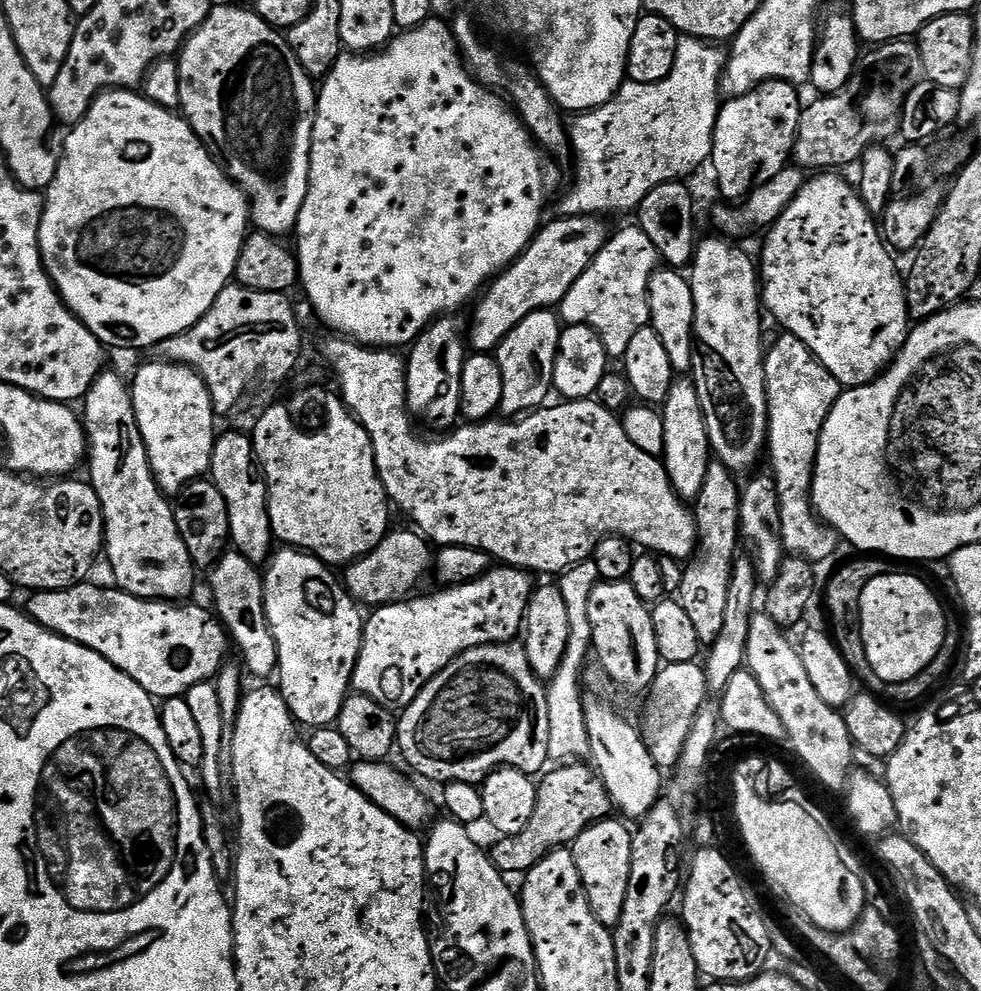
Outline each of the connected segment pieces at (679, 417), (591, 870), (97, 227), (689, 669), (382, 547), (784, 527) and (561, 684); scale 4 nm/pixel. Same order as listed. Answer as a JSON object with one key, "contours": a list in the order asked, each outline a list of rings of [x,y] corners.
{"contours":[[[[680,378],[675,381],[662,405],[662,415],[666,426],[666,446],[664,447],[664,469],[668,472],[670,482],[674,490],[685,502],[695,501],[696,495],[702,490],[702,482],[706,482],[706,470],[710,463],[710,449],[708,447],[708,431],[706,430],[706,418],[702,414],[702,402],[698,402],[698,390],[695,383],[688,378]]],[[[616,818],[600,820],[592,824],[570,846],[574,862],[578,866],[578,874],[582,878],[582,886],[586,898],[590,902],[590,910],[594,910],[594,918],[602,922],[608,929],[616,927],[618,918],[622,918],[622,905],[626,903],[626,886],[630,886],[630,854],[632,853],[632,832],[627,823]]],[[[109,90],[101,92],[99,96],[93,100],[92,105],[88,107],[88,113],[71,129],[72,132],[64,140],[64,153],[61,151],[58,156],[56,165],[56,173],[52,179],[52,184],[46,190],[44,196],[44,213],[40,219],[40,253],[44,259],[44,268],[48,272],[48,277],[52,280],[52,285],[58,290],[58,294],[63,298],[64,304],[73,312],[79,320],[90,330],[90,334],[94,334],[94,338],[98,338],[105,349],[112,348],[152,348],[155,349],[162,342],[166,342],[170,338],[174,338],[178,334],[182,334],[186,330],[193,328],[196,323],[205,316],[214,306],[214,302],[218,298],[218,294],[222,294],[224,288],[229,287],[233,283],[236,275],[236,267],[238,266],[238,254],[242,254],[242,246],[244,240],[248,237],[250,231],[250,209],[248,200],[244,196],[244,192],[240,189],[230,177],[228,177],[215,156],[208,151],[205,144],[192,133],[192,128],[183,115],[177,114],[173,109],[163,108],[148,99],[147,96],[136,90]]],[[[697,661],[690,663],[664,664],[656,673],[655,680],[648,689],[650,704],[660,716],[662,726],[649,741],[651,756],[662,770],[673,769],[678,765],[682,748],[689,732],[708,700],[708,686],[705,667]]],[[[389,531],[383,542],[373,552],[347,565],[345,572],[348,573],[342,576],[342,583],[357,604],[361,606],[394,604],[397,600],[411,597],[417,591],[415,588],[419,586],[420,579],[427,572],[429,575],[434,564],[433,549],[419,531],[411,531]]],[[[787,334],[767,349],[764,358],[764,385],[768,399],[767,459],[772,459],[770,475],[776,483],[780,511],[780,537],[789,557],[807,560],[819,566],[836,552],[842,537],[835,528],[824,523],[812,506],[812,479],[820,435],[830,410],[838,402],[842,386],[818,362],[816,355],[798,338]]],[[[590,558],[575,564],[558,580],[562,599],[566,601],[566,614],[570,618],[570,638],[566,638],[566,654],[562,654],[562,662],[558,662],[558,670],[546,684],[548,689],[546,714],[550,714],[548,759],[552,762],[584,762],[592,754],[590,730],[586,730],[586,714],[584,713],[586,697],[584,697],[584,688],[580,685],[580,679],[584,676],[588,656],[590,660],[594,652],[590,626],[590,594],[599,583],[601,578],[598,574],[598,566]]]]}

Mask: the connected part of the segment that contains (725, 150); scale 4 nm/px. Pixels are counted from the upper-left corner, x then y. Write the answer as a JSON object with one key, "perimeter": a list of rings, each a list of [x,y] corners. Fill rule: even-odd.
{"perimeter":[[[767,80],[757,88],[751,88],[744,96],[734,96],[721,103],[714,126],[710,168],[716,171],[716,184],[726,199],[743,201],[758,185],[778,178],[781,170],[789,167],[802,111],[800,96],[796,92],[799,92],[797,85],[787,84],[784,80]]]}

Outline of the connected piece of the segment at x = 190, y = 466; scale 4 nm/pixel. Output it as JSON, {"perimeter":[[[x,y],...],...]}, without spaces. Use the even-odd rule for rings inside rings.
{"perimeter":[[[163,358],[142,365],[136,377],[131,377],[130,387],[150,470],[165,496],[175,498],[187,484],[207,477],[212,466],[218,413],[212,406],[210,390],[193,368]]]}

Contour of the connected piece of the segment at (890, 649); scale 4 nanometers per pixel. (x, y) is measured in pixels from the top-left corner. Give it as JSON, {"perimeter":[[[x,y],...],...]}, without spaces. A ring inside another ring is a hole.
{"perimeter":[[[889,571],[887,576],[879,576],[870,581],[866,590],[862,590],[860,603],[860,633],[866,650],[866,658],[870,666],[874,666],[874,674],[885,684],[904,684],[907,680],[915,680],[918,674],[934,662],[934,658],[942,650],[950,624],[944,617],[944,608],[940,600],[928,589],[924,580],[916,576],[907,576],[904,572]]]}

